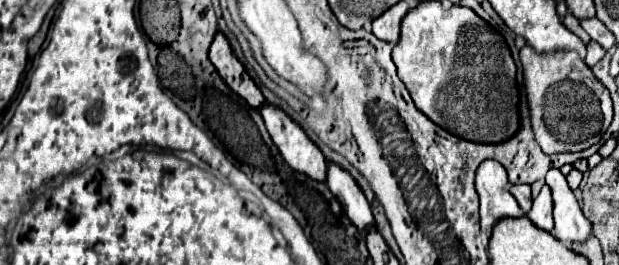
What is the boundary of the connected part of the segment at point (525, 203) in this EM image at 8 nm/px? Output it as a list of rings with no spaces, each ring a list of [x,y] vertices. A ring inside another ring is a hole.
[[[516,184],[516,186],[510,188],[510,192],[514,194],[514,198],[518,200],[518,204],[524,212],[528,212],[532,208],[532,198],[530,198],[530,186],[528,184]]]

